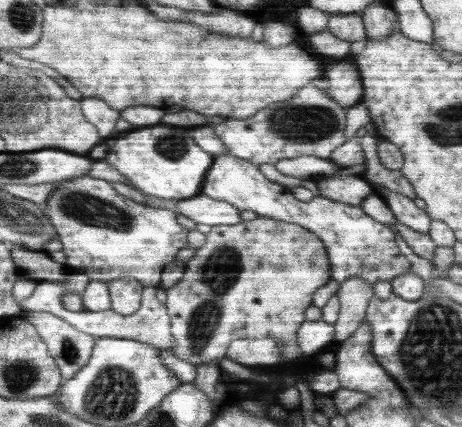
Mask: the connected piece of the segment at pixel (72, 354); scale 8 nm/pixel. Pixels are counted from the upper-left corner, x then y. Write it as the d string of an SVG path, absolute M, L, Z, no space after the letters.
M32 311L24 317L47 343L47 350L59 365L64 380L70 380L91 360L98 343L96 337L79 331L71 323L50 312Z

